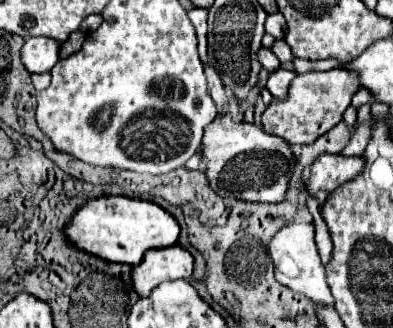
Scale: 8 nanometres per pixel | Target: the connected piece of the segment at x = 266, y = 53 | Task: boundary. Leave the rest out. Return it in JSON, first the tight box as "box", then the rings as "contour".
{"box":[257,48,279,72],"contour":[[[259,48],[257,58],[259,58],[261,66],[263,66],[265,70],[269,70],[269,72],[275,70],[275,68],[279,68],[279,60],[277,60],[277,56],[275,56],[269,48]]]}

